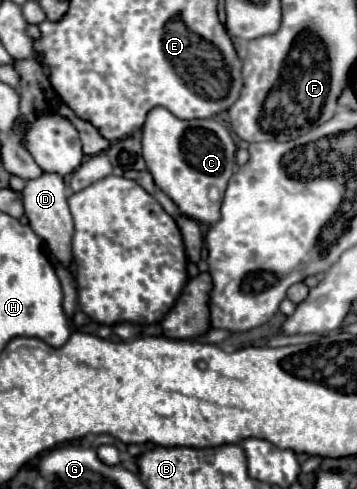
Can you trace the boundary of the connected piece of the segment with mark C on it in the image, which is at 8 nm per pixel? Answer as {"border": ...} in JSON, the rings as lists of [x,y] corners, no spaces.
{"border":[[[154,107],[146,123],[142,127],[142,155],[146,161],[148,171],[154,177],[154,183],[158,189],[162,189],[180,209],[182,215],[192,217],[200,223],[214,225],[220,219],[220,207],[222,207],[222,195],[226,191],[226,183],[232,177],[232,165],[236,165],[236,145],[232,141],[230,131],[218,123],[216,119],[192,119],[192,121],[182,121],[176,115],[172,115],[164,107]]]}

